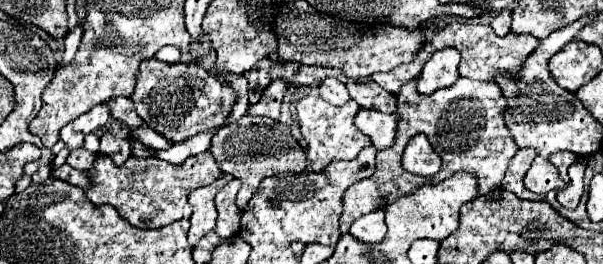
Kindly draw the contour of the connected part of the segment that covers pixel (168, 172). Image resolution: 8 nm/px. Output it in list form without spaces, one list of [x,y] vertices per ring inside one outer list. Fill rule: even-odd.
[[[211,151],[193,155],[181,165],[173,165],[157,157],[143,159],[143,157],[131,155],[125,161],[125,165],[117,167],[113,159],[107,159],[107,157],[109,155],[101,155],[101,153],[95,157],[93,167],[87,173],[91,179],[91,185],[85,193],[95,205],[103,205],[103,203],[113,205],[121,217],[125,217],[133,227],[139,227],[139,229],[159,229],[183,217],[191,217],[191,205],[187,203],[189,191],[209,185],[217,177],[221,177],[221,171]]]

